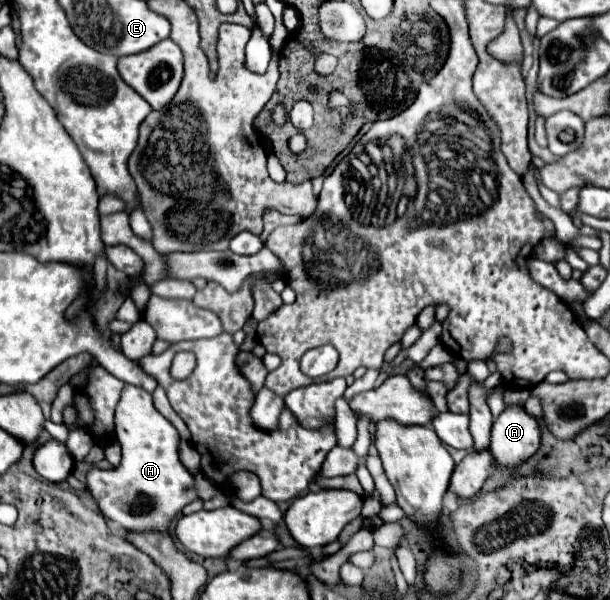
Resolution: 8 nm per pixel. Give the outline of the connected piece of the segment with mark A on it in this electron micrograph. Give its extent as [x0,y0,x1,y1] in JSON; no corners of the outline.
[490,404,540,468]

